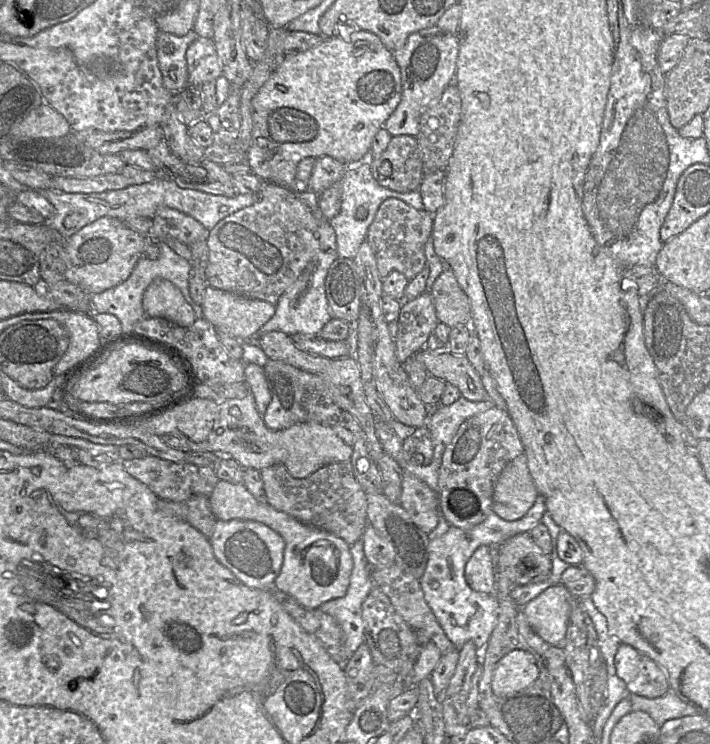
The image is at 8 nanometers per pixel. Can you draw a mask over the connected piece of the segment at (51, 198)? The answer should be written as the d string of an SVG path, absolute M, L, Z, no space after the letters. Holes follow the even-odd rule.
M166 177L158 178L150 183L103 193L60 193L49 189L40 192L55 208L55 214L52 218L45 220L45 223L59 232L65 240L102 217L115 218L121 221L134 217L152 219L159 207L176 209L189 215L210 232L222 219L258 201L258 194L237 194L235 197L228 198L202 191L183 189L174 180ZM74 213L83 215L83 217L74 227L67 229L64 222L68 216Z

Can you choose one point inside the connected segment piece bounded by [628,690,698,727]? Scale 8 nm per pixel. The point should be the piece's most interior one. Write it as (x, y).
(669, 706)

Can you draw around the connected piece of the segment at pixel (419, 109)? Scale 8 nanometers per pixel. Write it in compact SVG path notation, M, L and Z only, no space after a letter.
M437 25L410 34L405 45L394 52L401 72L402 94L398 106L384 123L385 129L392 136L417 137L421 116L441 97L445 88L455 81L458 55L457 36Z

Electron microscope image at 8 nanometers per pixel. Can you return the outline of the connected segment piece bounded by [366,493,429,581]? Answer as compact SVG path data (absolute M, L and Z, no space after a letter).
M366 493L366 500L368 524L392 546L395 553L394 564L419 581L427 565L428 536L412 522L400 504L390 502L384 493Z

